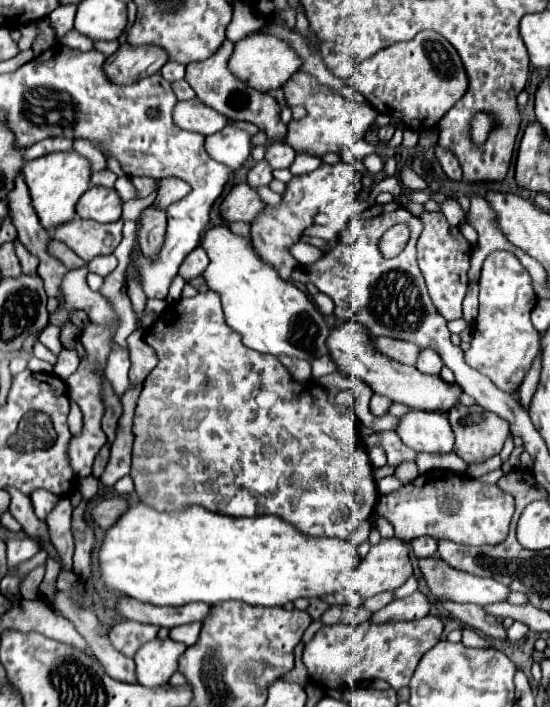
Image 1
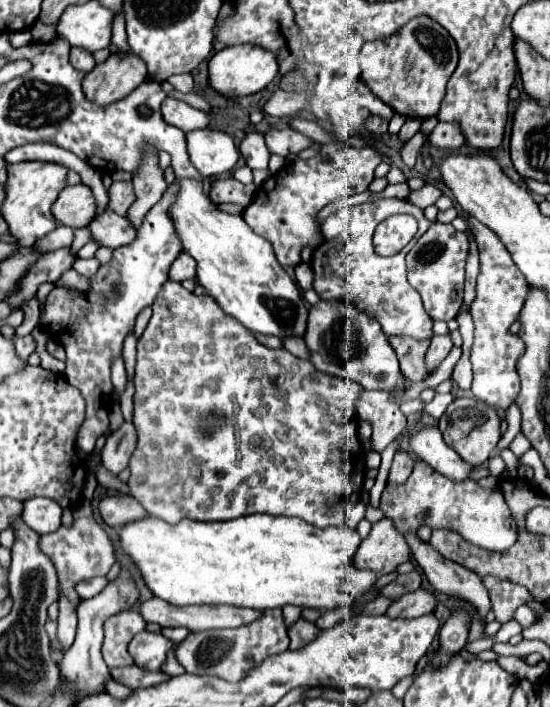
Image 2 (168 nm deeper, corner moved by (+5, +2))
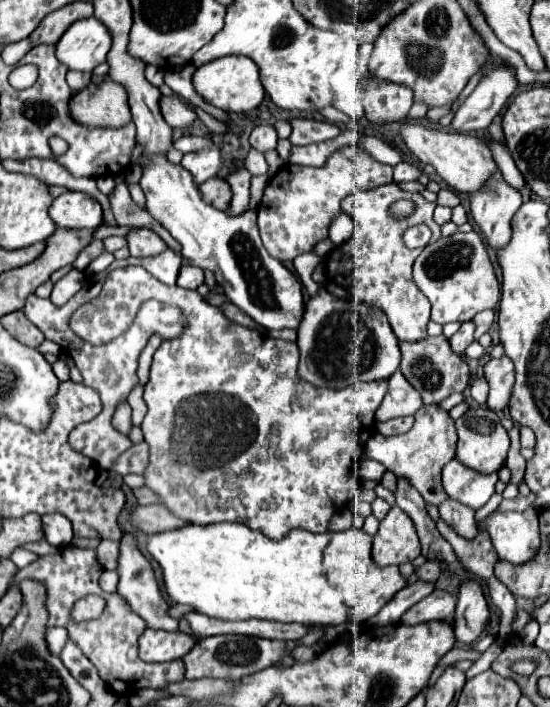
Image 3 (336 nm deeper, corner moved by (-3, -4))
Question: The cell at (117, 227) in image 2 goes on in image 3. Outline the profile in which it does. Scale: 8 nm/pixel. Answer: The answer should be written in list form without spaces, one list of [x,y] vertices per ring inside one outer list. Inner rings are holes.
[[[135,229],[125,235],[127,247],[133,257],[147,257],[147,255],[157,255],[161,253],[167,245],[163,243],[161,237],[153,235],[149,229]]]

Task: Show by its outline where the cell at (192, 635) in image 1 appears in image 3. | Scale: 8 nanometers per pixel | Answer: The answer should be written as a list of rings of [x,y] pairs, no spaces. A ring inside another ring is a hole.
[[[125,535],[121,539],[121,555],[119,555],[119,587],[117,593],[121,595],[121,599],[139,615],[145,619],[147,627],[155,627],[155,629],[163,629],[163,631],[179,631],[179,621],[167,617],[167,603],[161,597],[161,591],[157,587],[153,569],[149,565],[149,561],[141,555],[141,551],[135,545],[135,539],[131,535]]]

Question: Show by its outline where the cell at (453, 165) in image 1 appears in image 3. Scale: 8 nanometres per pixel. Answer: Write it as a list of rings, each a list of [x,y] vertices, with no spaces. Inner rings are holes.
[[[511,65],[497,67],[491,75],[483,77],[475,91],[465,99],[451,121],[451,131],[471,133],[487,129],[493,117],[503,109],[507,99],[517,87],[515,69]]]

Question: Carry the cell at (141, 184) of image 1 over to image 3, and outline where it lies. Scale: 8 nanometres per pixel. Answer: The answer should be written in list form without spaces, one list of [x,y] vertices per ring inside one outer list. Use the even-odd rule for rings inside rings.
[[[117,183],[115,191],[109,195],[111,199],[111,209],[113,209],[113,215],[117,219],[119,225],[123,227],[145,227],[145,229],[151,229],[153,233],[157,233],[167,245],[171,245],[175,251],[177,251],[177,243],[173,241],[173,237],[169,237],[167,229],[155,221],[151,217],[151,213],[145,209],[145,207],[139,207],[131,195],[129,195],[129,189],[125,183]]]

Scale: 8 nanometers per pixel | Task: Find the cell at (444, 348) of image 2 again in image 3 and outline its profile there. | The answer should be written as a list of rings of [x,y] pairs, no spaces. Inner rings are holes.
[[[473,321],[463,323],[461,329],[449,339],[449,343],[451,343],[451,351],[457,353],[457,355],[461,355],[461,353],[471,345],[471,341],[473,341],[473,331],[475,331]]]

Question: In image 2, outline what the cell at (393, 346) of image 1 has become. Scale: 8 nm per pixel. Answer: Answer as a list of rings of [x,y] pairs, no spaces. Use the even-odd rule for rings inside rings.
[[[389,337],[391,347],[397,353],[401,371],[407,381],[419,383],[429,375],[429,369],[425,365],[425,351],[429,347],[429,339],[411,339],[411,337]]]

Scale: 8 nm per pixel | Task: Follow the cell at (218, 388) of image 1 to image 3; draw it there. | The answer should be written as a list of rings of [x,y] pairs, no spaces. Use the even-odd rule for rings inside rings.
[[[121,267],[109,273],[103,291],[99,293],[99,297],[95,297],[95,301],[89,301],[89,305],[83,305],[81,309],[77,309],[77,313],[73,315],[71,321],[71,329],[83,339],[89,341],[93,345],[103,345],[107,341],[111,341],[113,337],[119,337],[121,331],[125,331],[131,325],[131,319],[135,317],[137,309],[141,307],[141,301],[145,299],[157,299],[161,303],[169,303],[181,309],[183,321],[185,321],[185,329],[179,337],[175,339],[167,339],[161,343],[161,347],[155,351],[153,355],[153,365],[151,365],[151,375],[149,381],[145,385],[145,403],[149,407],[141,429],[145,435],[145,441],[149,445],[149,467],[145,471],[145,485],[149,489],[153,489],[159,499],[161,505],[167,507],[175,517],[183,519],[185,523],[197,523],[197,525],[213,525],[213,523],[223,523],[223,521],[231,521],[231,523],[245,523],[251,529],[257,529],[261,533],[265,533],[267,537],[273,539],[281,539],[285,533],[289,533],[289,529],[307,529],[313,533],[325,533],[329,531],[329,521],[333,517],[333,513],[341,511],[347,503],[349,503],[349,493],[355,487],[353,481],[353,471],[355,471],[355,459],[347,459],[343,457],[343,449],[349,449],[351,443],[357,445],[365,445],[365,441],[373,435],[373,423],[375,423],[375,411],[381,405],[385,391],[387,391],[387,381],[373,381],[373,383],[357,383],[357,387],[345,387],[345,389],[327,389],[327,387],[315,387],[309,385],[307,381],[303,381],[297,373],[297,363],[299,363],[299,349],[295,343],[289,341],[281,341],[281,339],[271,339],[267,335],[261,335],[257,331],[251,331],[247,327],[241,327],[233,321],[229,321],[219,307],[207,305],[203,301],[203,297],[197,291],[189,291],[177,285],[163,285],[161,281],[157,281],[155,277],[151,277],[145,269],[141,267]]]

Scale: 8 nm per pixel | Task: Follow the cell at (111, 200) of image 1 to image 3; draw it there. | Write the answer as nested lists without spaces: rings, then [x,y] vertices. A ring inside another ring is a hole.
[[[67,191],[59,195],[51,209],[49,215],[53,217],[57,227],[67,227],[67,229],[95,229],[103,223],[103,211],[93,197],[77,191]]]

